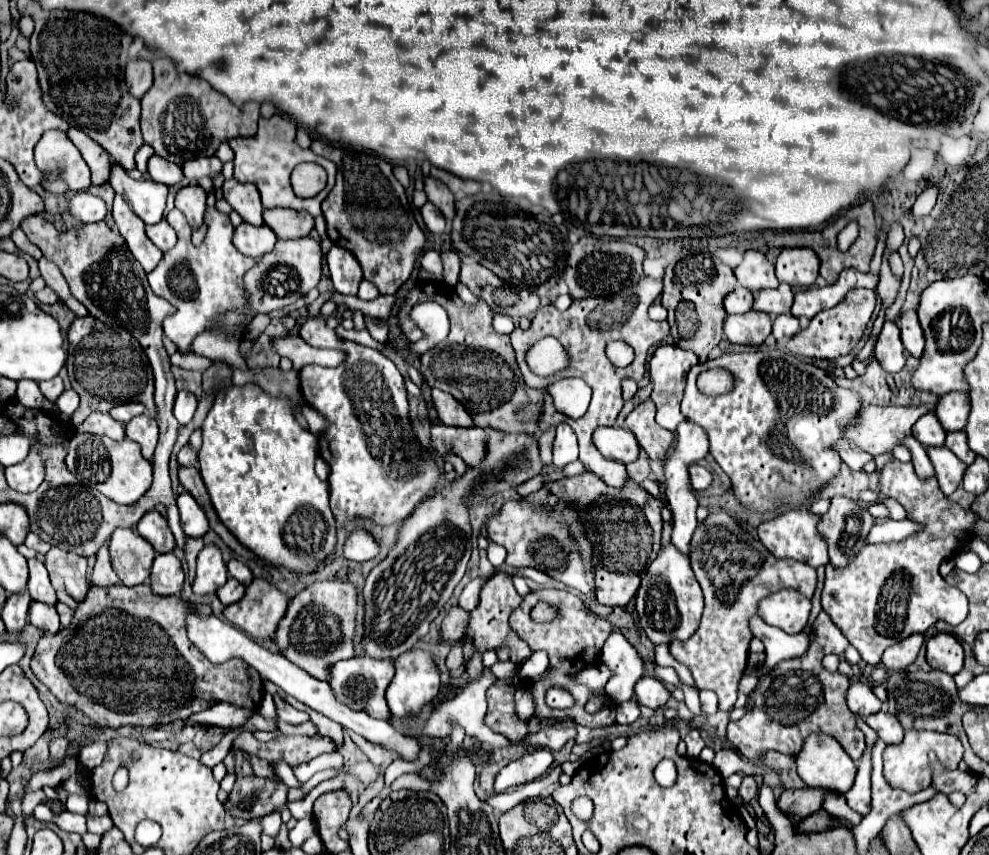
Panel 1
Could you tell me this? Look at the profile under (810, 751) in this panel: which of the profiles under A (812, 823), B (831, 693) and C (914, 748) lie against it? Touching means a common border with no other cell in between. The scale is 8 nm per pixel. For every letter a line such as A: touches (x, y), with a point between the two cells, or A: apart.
A: apart
B: touches (833, 738)
C: apart

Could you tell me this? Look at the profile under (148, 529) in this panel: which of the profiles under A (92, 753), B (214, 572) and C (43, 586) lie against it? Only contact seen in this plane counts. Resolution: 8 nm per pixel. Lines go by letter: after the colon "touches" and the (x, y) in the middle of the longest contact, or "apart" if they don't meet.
A: apart
B: apart
C: apart

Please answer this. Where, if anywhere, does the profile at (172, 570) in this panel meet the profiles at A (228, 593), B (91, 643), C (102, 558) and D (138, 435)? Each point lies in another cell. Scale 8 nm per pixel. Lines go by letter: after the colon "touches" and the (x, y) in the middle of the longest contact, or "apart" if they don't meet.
A: apart
B: touches (160, 594)
C: apart
D: apart

